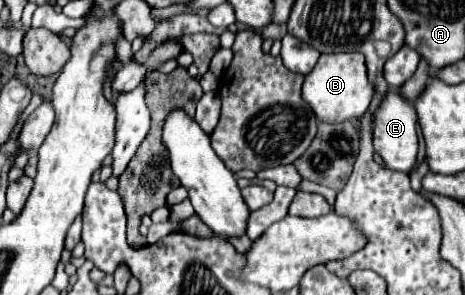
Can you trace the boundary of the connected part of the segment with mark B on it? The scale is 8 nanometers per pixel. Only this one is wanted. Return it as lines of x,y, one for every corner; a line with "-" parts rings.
328,53
322,55
316,67
306,75
302,87
304,99
324,123
340,123
358,119
366,113
374,97
374,85
368,81
368,71
362,53

